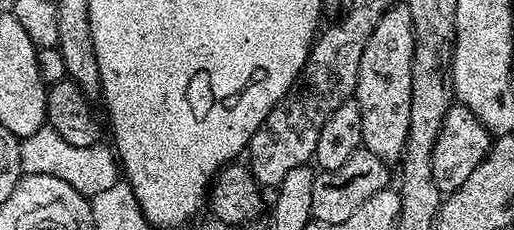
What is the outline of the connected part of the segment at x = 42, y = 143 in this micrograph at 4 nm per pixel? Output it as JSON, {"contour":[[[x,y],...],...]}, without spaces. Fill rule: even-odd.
{"contour":[[[45,126],[38,133],[21,139],[20,152],[22,161],[20,170],[24,175],[49,175],[58,177],[58,181],[66,181],[78,193],[85,197],[91,197],[110,189],[121,178],[122,167],[118,162],[118,156],[111,146],[97,145],[95,147],[79,147],[70,145],[52,127]]]}

